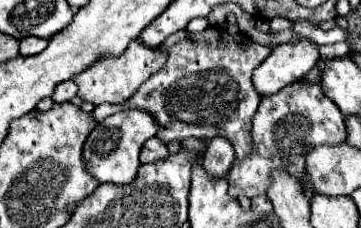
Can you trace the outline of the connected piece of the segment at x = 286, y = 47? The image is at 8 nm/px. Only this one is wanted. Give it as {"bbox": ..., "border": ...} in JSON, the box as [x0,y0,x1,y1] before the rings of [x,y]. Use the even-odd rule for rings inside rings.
{"bbox":[254,38,320,94],"border":[[[306,38],[280,44],[272,54],[254,70],[254,88],[262,94],[274,94],[308,74],[320,60],[318,44]]]}

